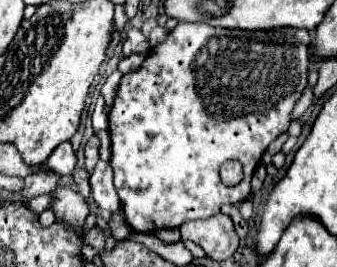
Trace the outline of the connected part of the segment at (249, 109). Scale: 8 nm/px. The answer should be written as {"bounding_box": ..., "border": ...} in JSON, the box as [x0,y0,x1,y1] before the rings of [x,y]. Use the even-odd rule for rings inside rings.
{"bounding_box":[109,22,309,232],"border":[[[179,22],[167,38],[153,46],[149,56],[143,60],[143,64],[121,78],[117,86],[115,102],[109,110],[109,134],[111,134],[111,168],[113,168],[113,182],[117,188],[117,194],[121,198],[121,208],[125,214],[125,222],[135,232],[157,232],[163,228],[179,228],[187,220],[205,220],[213,214],[219,214],[223,204],[239,204],[251,194],[251,176],[261,162],[263,152],[267,146],[289,128],[289,114],[295,106],[295,102],[301,98],[301,92],[307,86],[307,66],[309,66],[309,32],[297,30],[297,28],[277,28],[273,30],[257,30],[257,32],[245,32],[245,30],[225,30],[225,28],[213,28],[203,22]],[[225,160],[239,160],[243,164],[243,182],[237,186],[225,186],[219,178],[219,166]]]}

